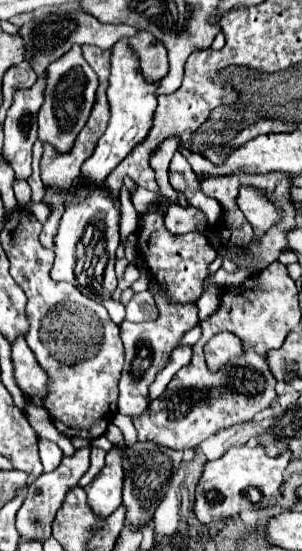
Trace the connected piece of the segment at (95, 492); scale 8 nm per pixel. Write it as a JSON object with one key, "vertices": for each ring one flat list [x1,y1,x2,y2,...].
{"vertices":[[113,447,107,453,107,463,103,471,85,487,87,503,99,519,109,517,121,505,121,489,123,489,123,467,121,467,123,449]]}

